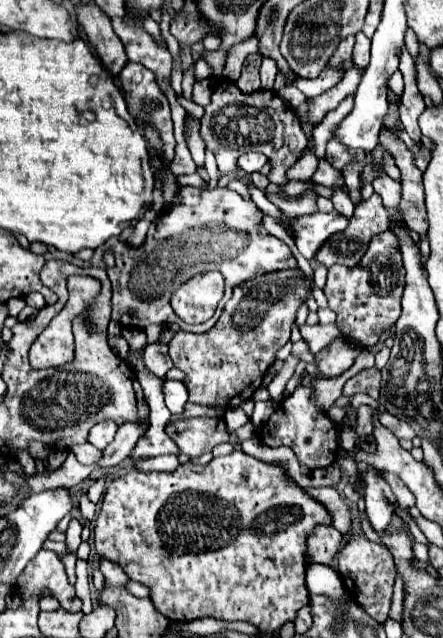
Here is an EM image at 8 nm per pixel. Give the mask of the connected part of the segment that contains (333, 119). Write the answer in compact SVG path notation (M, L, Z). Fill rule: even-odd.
M347 96L335 110L329 110L325 114L325 118L315 126L313 138L315 138L315 154L317 154L317 158L325 156L325 144L327 144L327 140L331 140L335 136L335 128L351 112L351 106L353 106L353 98Z

